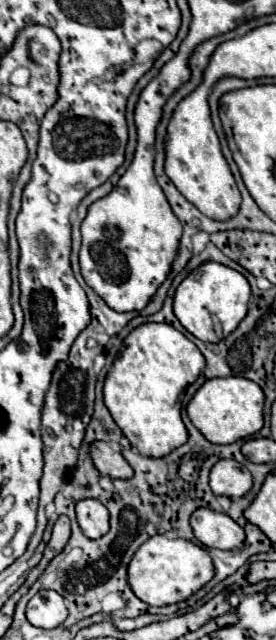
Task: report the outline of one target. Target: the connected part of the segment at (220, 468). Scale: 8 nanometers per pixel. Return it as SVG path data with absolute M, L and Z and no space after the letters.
M220 459L210 471L210 487L214 495L244 497L252 489L252 475L238 461Z

